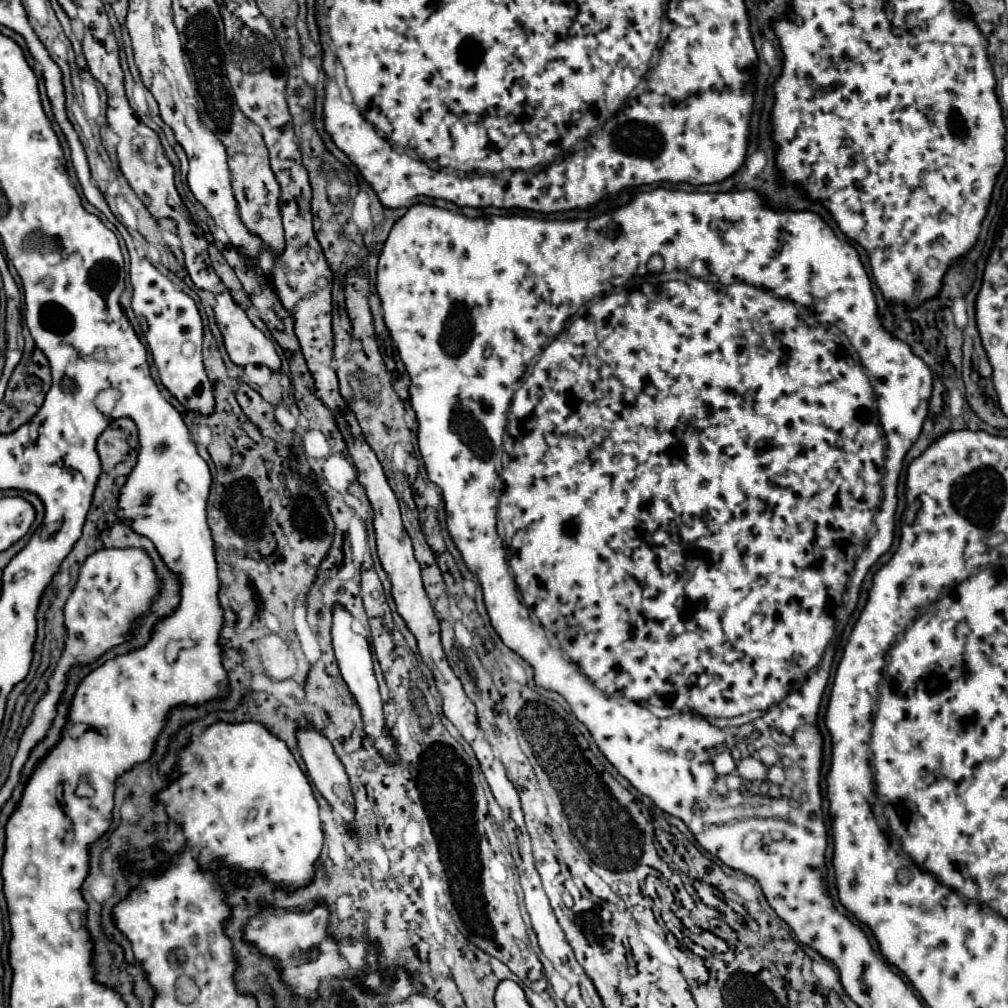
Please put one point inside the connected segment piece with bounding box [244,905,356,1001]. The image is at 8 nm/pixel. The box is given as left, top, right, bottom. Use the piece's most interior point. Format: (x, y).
(281, 933)

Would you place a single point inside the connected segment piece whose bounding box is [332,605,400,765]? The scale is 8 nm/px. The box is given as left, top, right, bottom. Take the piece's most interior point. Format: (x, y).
(354, 658)

